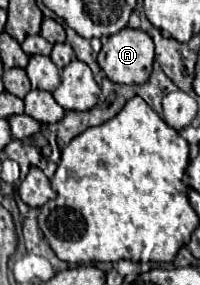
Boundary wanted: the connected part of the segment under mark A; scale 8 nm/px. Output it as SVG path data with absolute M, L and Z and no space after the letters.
M124 27L120 33L108 37L102 45L102 51L98 53L98 65L112 83L126 83L126 85L146 83L152 73L152 63L154 63L152 39L144 31L130 27Z

